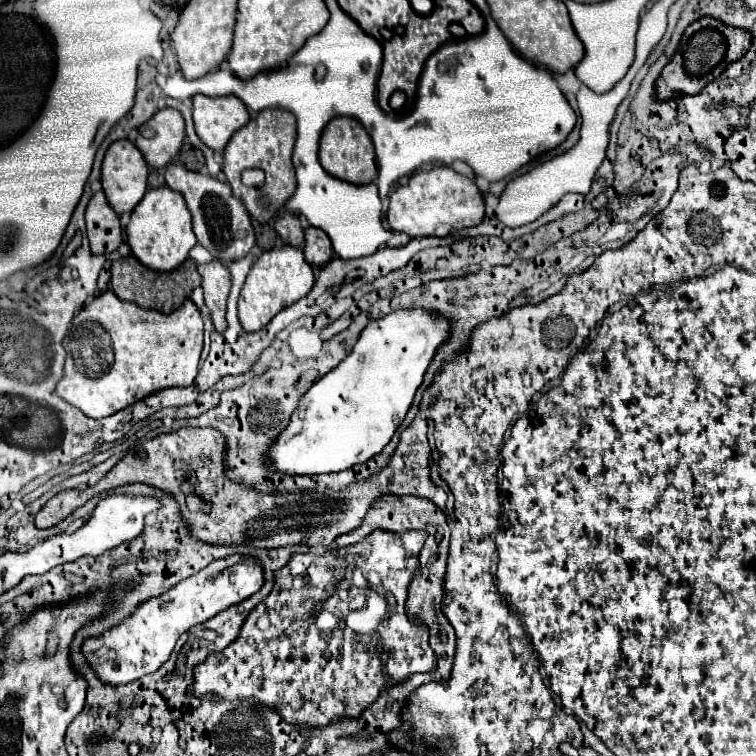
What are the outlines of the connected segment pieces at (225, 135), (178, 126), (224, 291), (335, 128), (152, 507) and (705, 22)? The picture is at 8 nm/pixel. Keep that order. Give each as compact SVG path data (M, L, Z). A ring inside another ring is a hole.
M194 95L192 103L196 135L214 151L222 151L228 139L250 119L246 105L236 95Z
M158 109L144 125L138 127L136 147L150 167L164 167L174 161L184 139L184 119L178 109Z
M212 259L206 265L198 265L202 275L202 289L204 301L212 315L212 323L216 331L226 329L226 299L230 291L230 271L218 259Z
M334 117L326 125L320 137L320 163L330 175L344 179L348 183L356 183L356 185L374 181L378 173L372 139L368 137L366 129L354 117Z
M110 495L102 499L90 519L80 527L80 557L84 555L102 555L112 547L118 547L124 541L136 539L144 529L144 517L158 509L158 501L152 497L138 495Z
M702 17L694 21L682 35L682 41L670 59L670 63L662 69L656 81L656 99L668 101L678 95L696 95L704 85L714 81L732 61L740 59L750 47L750 33L724 25L712 17Z

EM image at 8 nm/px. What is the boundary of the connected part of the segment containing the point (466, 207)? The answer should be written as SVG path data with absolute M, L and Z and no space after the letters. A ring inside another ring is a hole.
M432 167L428 171L416 171L408 185L402 185L390 193L386 217L390 229L410 237L448 237L454 231L476 227L484 219L484 197L468 177L456 173L452 167Z

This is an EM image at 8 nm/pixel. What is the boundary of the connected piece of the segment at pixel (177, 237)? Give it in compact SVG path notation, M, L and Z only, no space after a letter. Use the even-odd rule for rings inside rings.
M166 185L146 191L142 201L132 211L126 235L136 259L154 271L172 271L172 267L178 267L188 257L188 251L196 245L196 235L192 231L190 211L184 197Z

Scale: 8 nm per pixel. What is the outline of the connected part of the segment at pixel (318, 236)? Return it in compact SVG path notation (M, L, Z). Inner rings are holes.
M308 227L308 229L304 229L304 233L306 233L306 241L304 241L306 261L312 265L328 263L328 259L332 259L332 255L334 255L328 235L316 227Z

